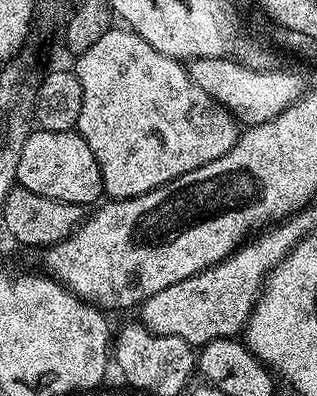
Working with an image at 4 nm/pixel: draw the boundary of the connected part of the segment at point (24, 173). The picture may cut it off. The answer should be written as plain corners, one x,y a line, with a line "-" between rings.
75,130
71,132
29,131
26,142
22,146
22,154
18,158
16,182
21,188
34,190
34,194
42,194
42,198
85,206
95,205
104,191
99,159

